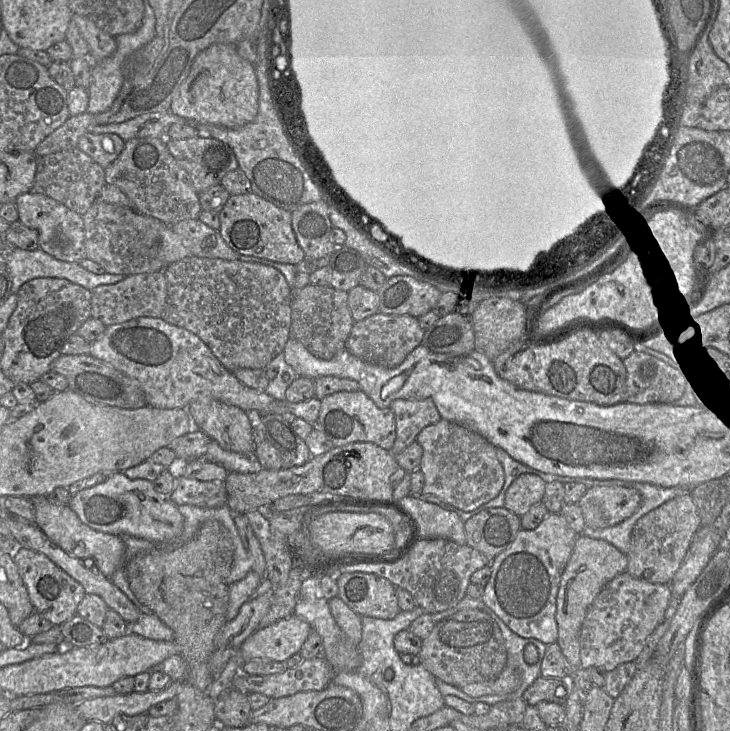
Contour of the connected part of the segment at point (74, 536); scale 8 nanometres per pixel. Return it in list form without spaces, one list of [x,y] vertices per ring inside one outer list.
[[[46,496],[30,499],[35,508],[35,524],[44,534],[67,554],[94,565],[100,573],[110,579],[125,555],[122,538],[90,528],[79,519],[69,505],[53,504]]]

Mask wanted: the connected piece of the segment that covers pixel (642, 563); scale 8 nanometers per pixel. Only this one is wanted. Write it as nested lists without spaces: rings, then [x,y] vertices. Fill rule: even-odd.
[[[691,495],[678,496],[650,511],[636,522],[632,530],[626,572],[649,583],[669,584],[700,526],[698,509]]]

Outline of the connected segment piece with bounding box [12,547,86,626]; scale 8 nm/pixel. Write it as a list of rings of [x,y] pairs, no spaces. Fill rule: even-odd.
[[[20,547],[12,554],[12,557],[36,612],[53,625],[58,626],[61,626],[77,614],[77,607],[86,595],[80,583],[42,553]]]

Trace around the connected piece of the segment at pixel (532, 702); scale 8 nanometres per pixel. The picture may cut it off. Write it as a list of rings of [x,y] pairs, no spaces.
[[[539,676],[523,693],[522,699],[528,706],[536,706],[542,701],[553,702],[564,705],[574,688],[574,682],[570,676],[564,678],[545,678]]]

